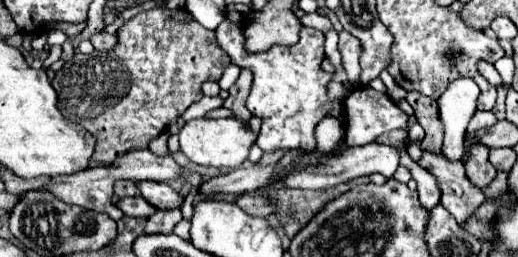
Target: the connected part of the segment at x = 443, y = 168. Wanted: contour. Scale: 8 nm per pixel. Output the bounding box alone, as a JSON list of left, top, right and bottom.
[419,149,485,223]

